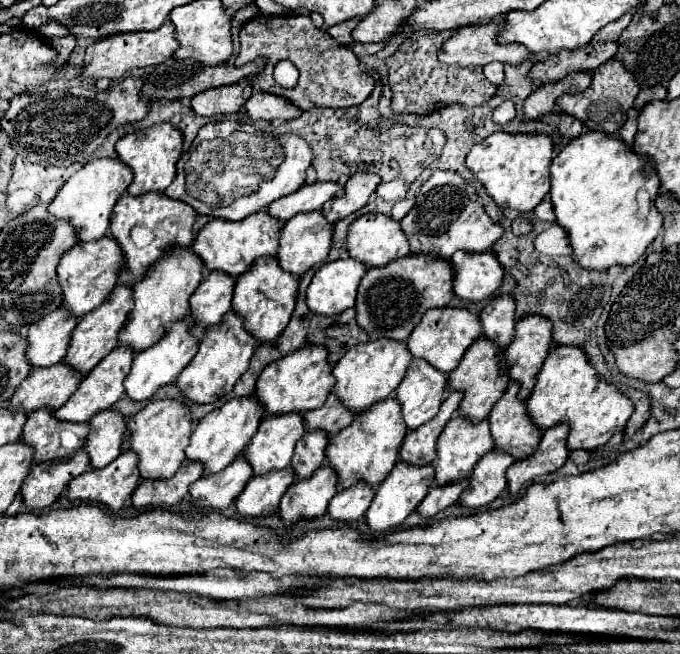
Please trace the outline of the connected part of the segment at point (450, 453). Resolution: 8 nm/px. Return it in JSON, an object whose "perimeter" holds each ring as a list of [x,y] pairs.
{"perimeter":[[[453,416],[449,420],[449,424],[445,426],[443,434],[439,436],[439,442],[437,442],[435,484],[443,486],[443,484],[449,484],[449,482],[457,482],[457,480],[469,478],[471,472],[473,472],[473,466],[489,450],[493,450],[493,438],[491,438],[491,430],[489,430],[489,422],[487,420],[483,420],[479,424],[473,424],[469,418],[465,420],[465,416]]]}

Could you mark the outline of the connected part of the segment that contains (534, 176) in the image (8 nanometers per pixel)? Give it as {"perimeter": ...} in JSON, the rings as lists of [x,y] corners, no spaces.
{"perimeter":[[[493,132],[487,142],[471,148],[467,166],[485,184],[487,194],[499,204],[519,212],[533,210],[549,192],[549,166],[553,158],[553,138],[549,134],[507,134]]]}

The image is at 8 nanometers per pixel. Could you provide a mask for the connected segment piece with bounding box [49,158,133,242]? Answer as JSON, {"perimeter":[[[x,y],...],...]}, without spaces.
{"perimeter":[[[93,158],[81,170],[77,170],[57,192],[49,206],[49,212],[57,218],[67,218],[73,226],[85,226],[85,242],[99,240],[109,228],[109,216],[115,202],[123,196],[133,180],[133,170],[119,158]]]}

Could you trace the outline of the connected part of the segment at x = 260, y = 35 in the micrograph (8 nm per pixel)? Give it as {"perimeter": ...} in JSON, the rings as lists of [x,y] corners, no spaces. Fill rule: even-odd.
{"perimeter":[[[257,16],[243,24],[241,28],[241,52],[235,60],[235,66],[243,66],[257,56],[265,56],[269,64],[261,74],[249,76],[247,82],[261,92],[271,92],[277,96],[289,98],[301,110],[311,110],[315,106],[321,108],[347,108],[361,104],[373,90],[373,76],[361,72],[357,56],[351,48],[341,46],[335,38],[331,38],[325,30],[315,28],[309,16]],[[281,60],[291,60],[299,70],[299,82],[295,88],[285,90],[273,80],[273,68]]]}

